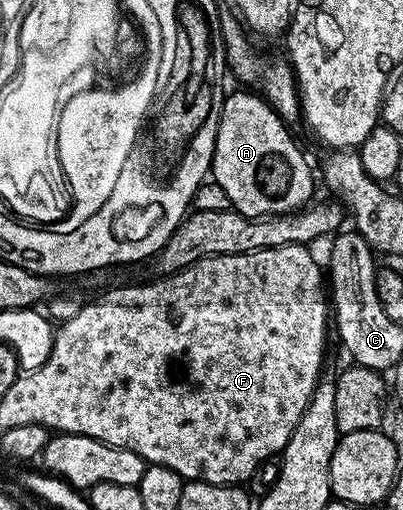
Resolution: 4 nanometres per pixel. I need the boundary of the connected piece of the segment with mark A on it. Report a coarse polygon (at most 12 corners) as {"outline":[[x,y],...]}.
{"outline":[[256,91],[221,105],[212,179],[232,211],[314,199],[290,125]]}

